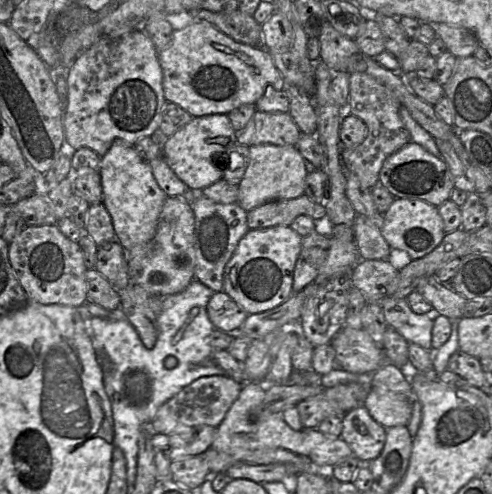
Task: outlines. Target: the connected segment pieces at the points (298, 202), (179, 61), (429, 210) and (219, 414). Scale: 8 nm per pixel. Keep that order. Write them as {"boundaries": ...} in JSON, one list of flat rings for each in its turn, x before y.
{"boundaries":[[[303,194,292,199,269,201,253,208,247,213,247,225,250,229,290,226,299,215,310,216,318,223,326,222,324,204,315,203]],[[196,19,173,31,169,45,157,53,162,70,162,88,166,101,185,110,191,117,228,114,243,104,255,104,267,88,286,90,286,82,276,68,272,55,264,47,255,48,236,42,205,20]],[[396,197,383,214,381,234,393,249,405,251,418,259,433,251,442,241,445,230,438,207,422,199]],[[224,375,202,377,195,380,160,406,152,420,155,431,169,436,176,429,185,427,208,425,217,428,238,398,242,386,241,383]]]}

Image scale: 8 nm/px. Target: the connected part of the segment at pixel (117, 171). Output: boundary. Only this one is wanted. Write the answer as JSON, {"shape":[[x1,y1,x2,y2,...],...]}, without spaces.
{"shape":[[115,141,101,157,98,173,102,201,115,231,115,239,129,253,141,249,155,236,158,219,167,198,158,186,151,167,136,153,133,145]]}

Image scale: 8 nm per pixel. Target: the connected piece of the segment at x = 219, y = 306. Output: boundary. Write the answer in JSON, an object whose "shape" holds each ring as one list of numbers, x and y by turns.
{"shape":[[224,291,216,292,210,298,207,314,215,329,226,333,237,333,248,315]]}

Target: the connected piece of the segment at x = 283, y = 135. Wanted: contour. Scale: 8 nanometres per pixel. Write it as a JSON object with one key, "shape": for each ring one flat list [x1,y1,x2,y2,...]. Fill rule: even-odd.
{"shape":[[256,109,246,126,237,131,237,142,248,147,259,144,296,145,301,131,289,112]]}

